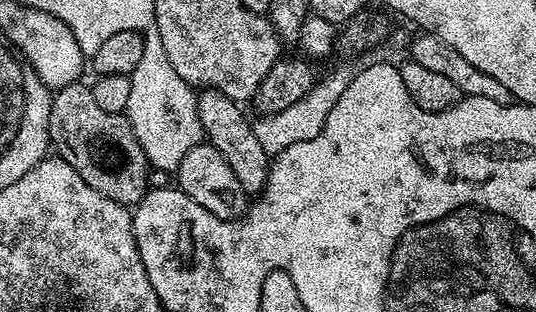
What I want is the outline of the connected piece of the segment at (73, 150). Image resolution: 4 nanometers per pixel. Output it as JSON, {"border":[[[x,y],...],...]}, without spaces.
{"border":[[[83,81],[71,82],[52,94],[48,136],[51,149],[70,164],[94,192],[102,192],[102,196],[129,208],[135,207],[148,193],[150,167],[142,144],[138,144],[138,136],[134,136],[134,128],[124,114],[98,108],[98,104],[94,104],[91,85]]]}

